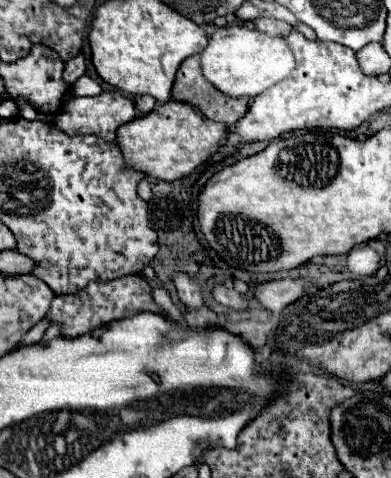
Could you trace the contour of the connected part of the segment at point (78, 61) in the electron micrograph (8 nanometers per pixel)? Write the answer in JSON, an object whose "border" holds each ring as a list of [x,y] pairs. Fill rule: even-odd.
{"border":[[[78,54],[78,56],[74,56],[72,60],[66,62],[64,80],[70,82],[70,84],[74,84],[80,76],[84,76],[84,72],[86,72],[86,58],[84,58],[84,54]]]}

